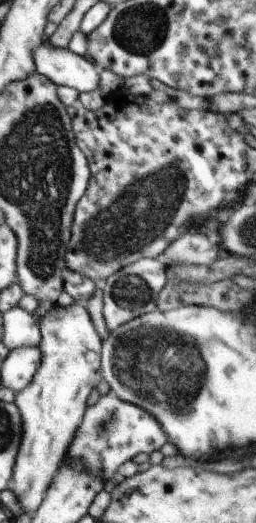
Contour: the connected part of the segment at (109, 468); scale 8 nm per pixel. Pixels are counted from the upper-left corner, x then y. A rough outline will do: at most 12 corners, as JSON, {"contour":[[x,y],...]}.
{"contour":[[106,389],[63,465],[120,482],[167,442],[156,417]]}

